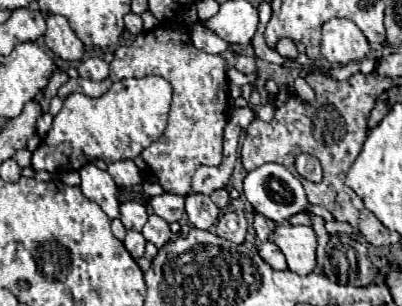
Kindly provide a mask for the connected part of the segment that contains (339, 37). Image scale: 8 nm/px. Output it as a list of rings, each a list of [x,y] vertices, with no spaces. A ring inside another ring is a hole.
[[[330,19],[322,27],[322,57],[332,65],[346,65],[364,59],[370,43],[364,33],[348,19]]]

